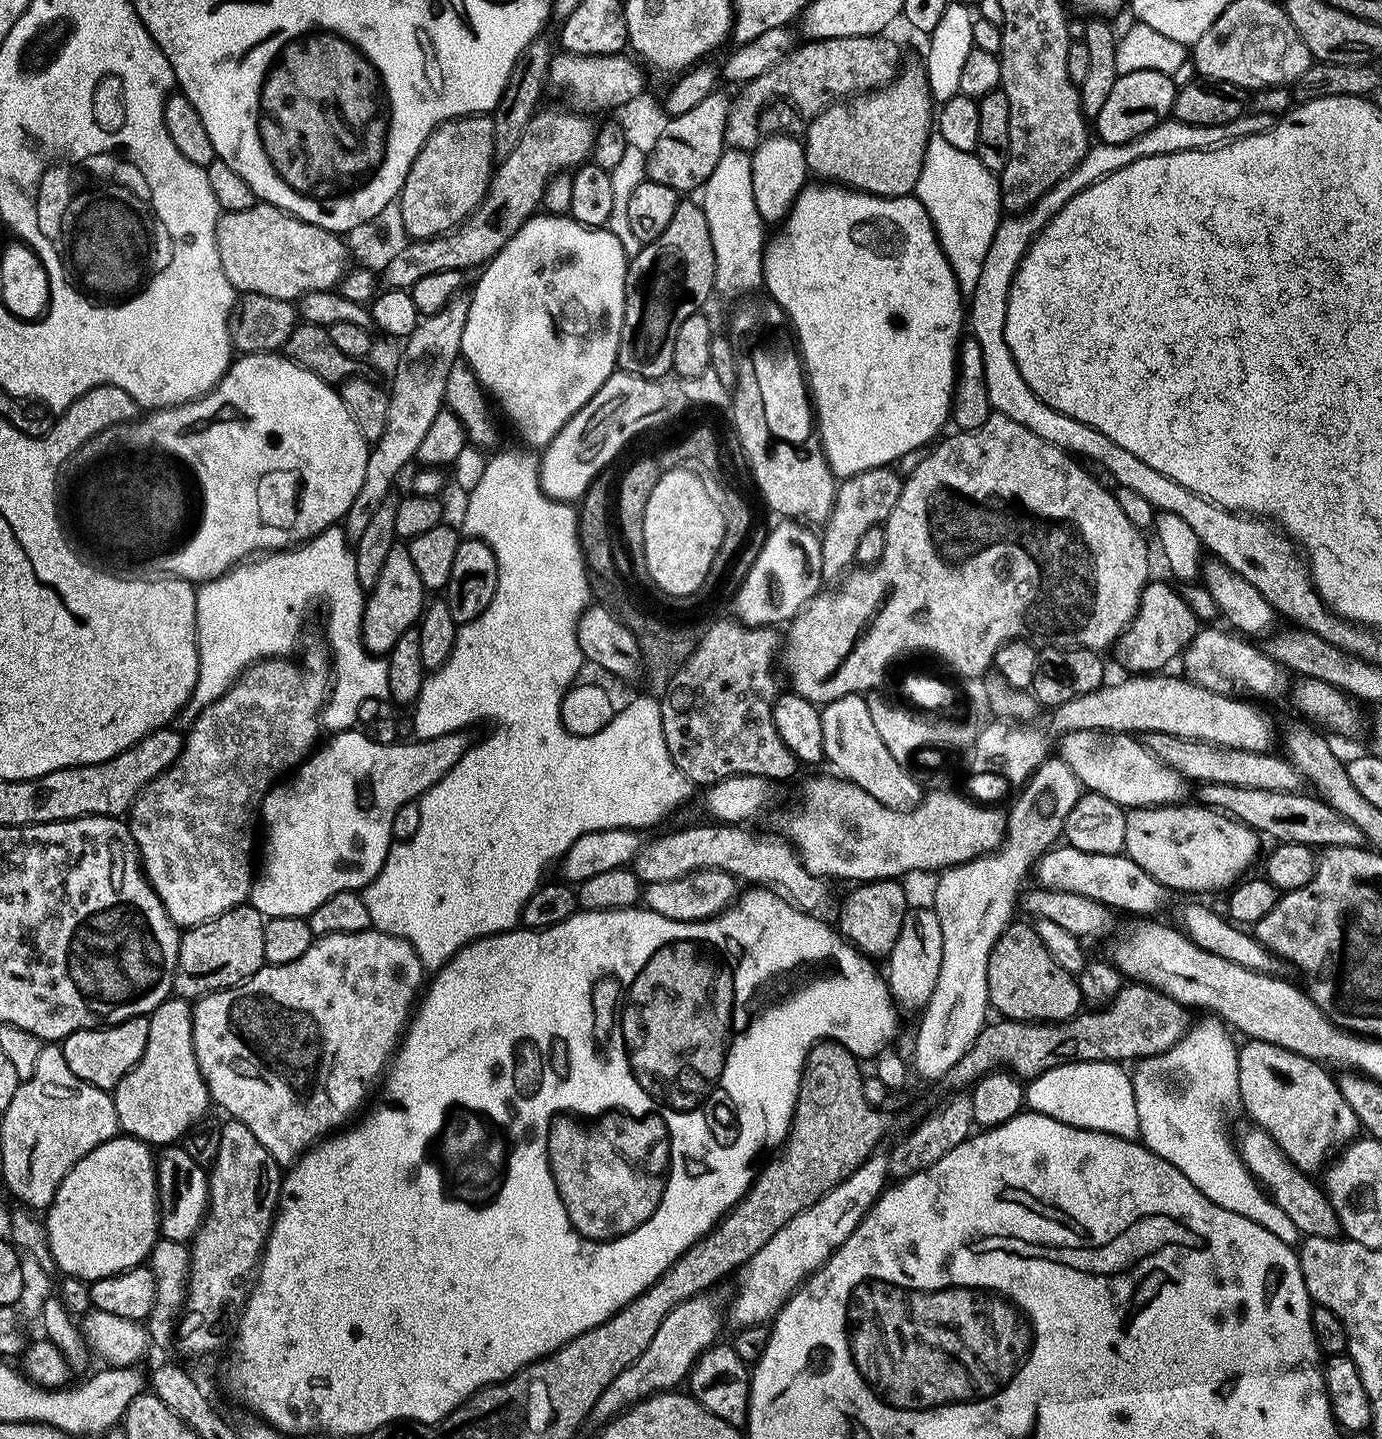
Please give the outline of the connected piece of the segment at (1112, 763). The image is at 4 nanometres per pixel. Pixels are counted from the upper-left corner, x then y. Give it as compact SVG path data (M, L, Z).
M1094 730L1064 732L1058 750L1060 757L1074 770L1074 774L1087 791L1102 794L1110 802L1125 810L1155 808L1162 804L1179 804L1185 799L1189 785L1170 765L1163 764L1139 739L1132 738L1128 744L1128 768L1119 768L1116 760L1108 756L1104 760L1104 747L1110 740L1109 733Z

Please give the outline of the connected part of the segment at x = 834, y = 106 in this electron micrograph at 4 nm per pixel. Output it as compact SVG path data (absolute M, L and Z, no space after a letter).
M905 67L891 84L843 102L833 102L807 121L808 137L803 137L809 173L828 182L868 192L871 196L899 198L915 193L918 174L924 165L929 136L934 132L934 101L928 88L925 69Z

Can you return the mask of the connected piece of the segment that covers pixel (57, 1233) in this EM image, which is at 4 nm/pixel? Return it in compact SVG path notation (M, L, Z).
M117 1134L113 1136L112 1139L106 1141L102 1145L98 1145L92 1152L85 1154L85 1156L77 1161L75 1165L65 1174L64 1179L60 1181L59 1184L55 1185L55 1195L52 1197L51 1203L48 1204L46 1208L46 1213L48 1213L48 1220L46 1219L46 1231L48 1234L48 1249L52 1251L52 1259L54 1261L55 1267L57 1269L61 1268L62 1273L67 1274L69 1277L79 1277L80 1280L84 1282L91 1282L93 1280L97 1280L98 1278L102 1278L103 1276L113 1276L114 1274L118 1274L119 1272L124 1272L127 1268L134 1268L140 1265L143 1265L145 1261L147 1261L153 1244L156 1243L158 1239L158 1193L156 1191L156 1170L154 1167L153 1157L150 1155L149 1145L145 1144L142 1140L135 1140L134 1137L129 1136L127 1134Z

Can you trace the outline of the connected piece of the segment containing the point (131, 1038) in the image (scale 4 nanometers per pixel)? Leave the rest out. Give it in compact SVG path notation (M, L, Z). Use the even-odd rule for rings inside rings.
M135 1016L133 1020L124 1020L120 1024L101 1026L99 1028L83 1028L70 1034L62 1042L66 1065L78 1078L92 1083L105 1090L115 1089L116 1083L142 1058L148 1041L148 1016Z

